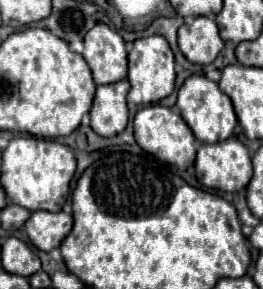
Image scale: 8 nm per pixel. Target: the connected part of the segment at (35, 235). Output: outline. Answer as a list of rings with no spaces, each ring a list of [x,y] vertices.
[[[35,212],[25,222],[25,232],[33,246],[37,246],[43,252],[51,252],[53,248],[59,248],[63,238],[73,228],[73,216],[67,212]]]

